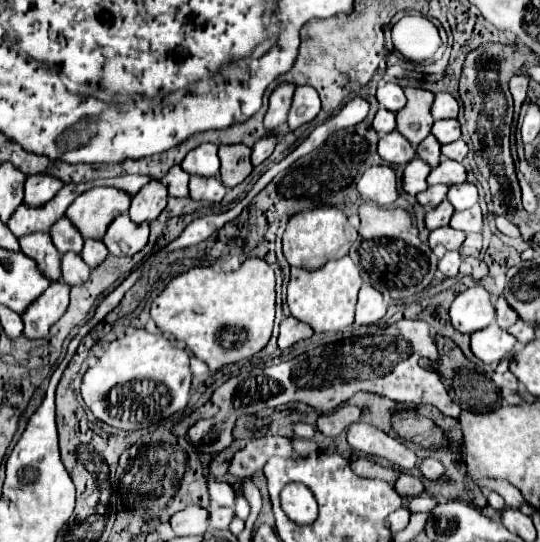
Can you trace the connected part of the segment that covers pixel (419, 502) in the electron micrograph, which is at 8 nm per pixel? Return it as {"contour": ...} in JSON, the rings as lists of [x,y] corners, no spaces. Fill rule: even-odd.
{"contour":[[[417,495],[417,497],[413,497],[411,503],[409,503],[411,513],[431,511],[431,507],[437,507],[437,499],[435,499],[435,497],[429,497],[429,495]]]}

